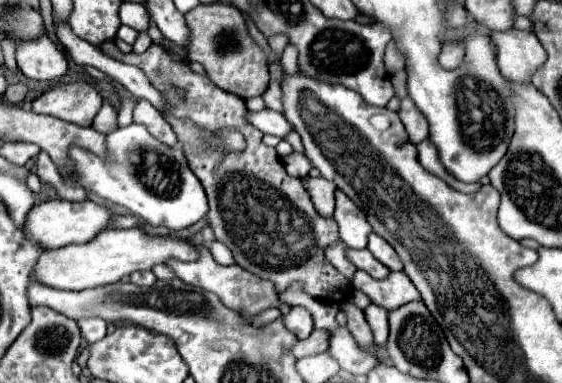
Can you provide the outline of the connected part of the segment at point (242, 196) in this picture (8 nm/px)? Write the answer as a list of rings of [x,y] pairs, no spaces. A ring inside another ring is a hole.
[[[105,42],[101,50],[115,60],[143,68],[143,72],[151,76],[151,82],[161,88],[167,100],[171,100],[171,112],[165,112],[163,116],[175,128],[179,144],[183,146],[183,152],[187,152],[187,162],[207,192],[207,220],[215,232],[215,238],[233,252],[235,262],[255,276],[273,282],[277,292],[283,292],[291,284],[299,282],[303,284],[305,294],[317,300],[345,300],[351,286],[345,276],[325,258],[325,248],[339,242],[335,218],[319,216],[301,180],[287,176],[275,148],[263,144],[263,132],[247,124],[245,102],[239,96],[221,90],[205,74],[197,74],[189,66],[175,68],[175,64],[163,56],[163,48],[157,44],[151,44],[145,54],[121,54],[113,42]],[[159,76],[167,76],[171,84],[183,84],[183,88],[187,88],[187,100],[175,100]],[[221,126],[235,126],[245,134],[245,152],[231,154],[223,152],[221,148],[205,146],[205,142]]]

